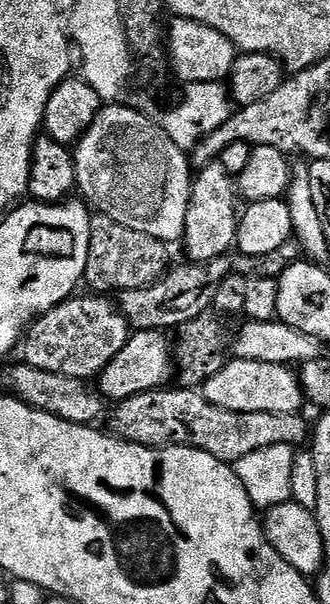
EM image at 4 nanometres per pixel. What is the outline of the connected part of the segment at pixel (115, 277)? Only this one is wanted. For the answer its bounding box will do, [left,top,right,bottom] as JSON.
[84,216,168,295]

